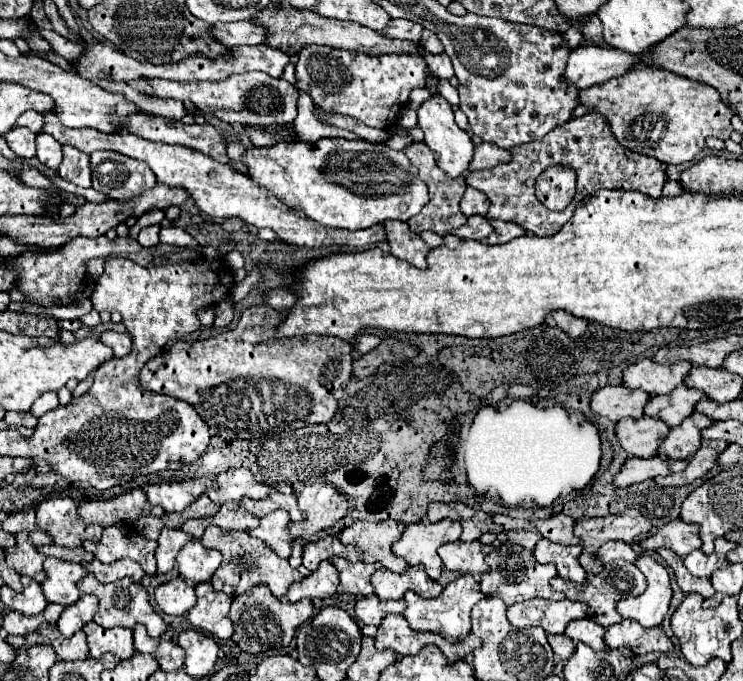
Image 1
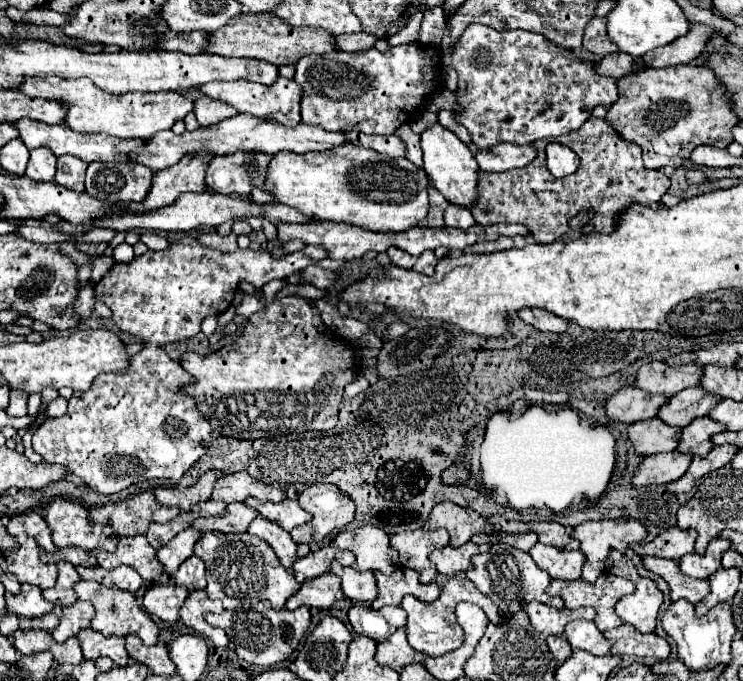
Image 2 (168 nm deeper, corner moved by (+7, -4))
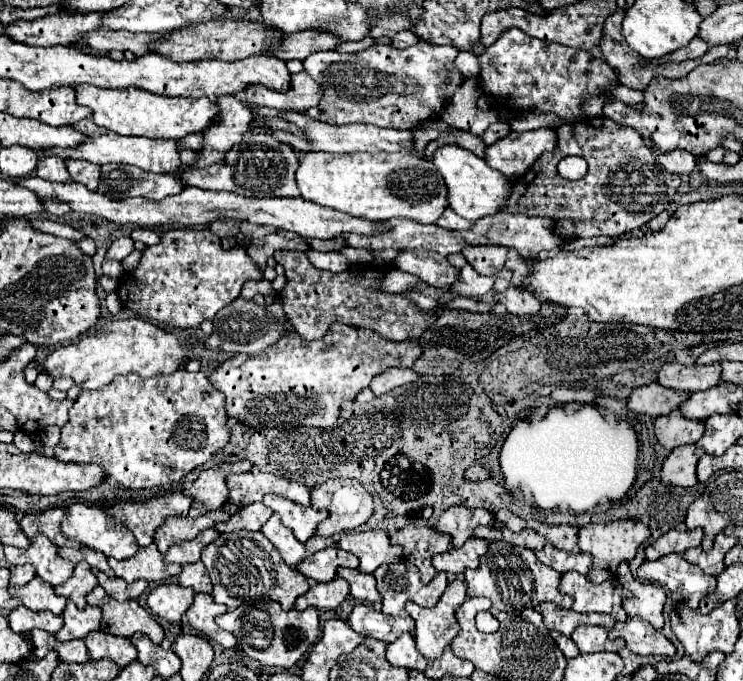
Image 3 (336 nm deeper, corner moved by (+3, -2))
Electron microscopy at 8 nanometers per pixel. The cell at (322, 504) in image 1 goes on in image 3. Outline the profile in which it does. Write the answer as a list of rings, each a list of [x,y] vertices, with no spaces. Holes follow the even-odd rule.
[[[329,479],[315,487],[311,503],[317,509],[327,509],[329,517],[317,527],[317,535],[331,537],[335,533],[353,531],[373,515],[373,497],[355,479]]]

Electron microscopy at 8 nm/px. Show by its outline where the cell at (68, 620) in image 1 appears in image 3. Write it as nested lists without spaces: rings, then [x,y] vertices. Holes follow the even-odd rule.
[[[71,601],[67,603],[65,611],[63,611],[63,627],[59,629],[59,633],[55,635],[57,641],[71,641],[71,639],[83,639],[87,637],[91,631],[99,629],[99,621],[101,621],[101,609],[99,607],[91,607],[87,605],[85,609],[77,609]]]

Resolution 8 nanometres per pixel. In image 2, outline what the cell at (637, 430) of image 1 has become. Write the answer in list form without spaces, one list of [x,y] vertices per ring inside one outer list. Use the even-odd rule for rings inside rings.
[[[653,417],[639,423],[631,423],[627,429],[627,435],[637,455],[647,457],[647,455],[673,451],[677,447],[681,429],[665,425],[661,419]]]

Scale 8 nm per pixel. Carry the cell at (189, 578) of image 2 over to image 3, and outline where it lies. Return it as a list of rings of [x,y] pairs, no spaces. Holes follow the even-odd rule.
[[[201,561],[191,563],[191,565],[183,565],[183,571],[179,575],[179,585],[183,587],[191,587],[195,593],[211,593],[213,585],[211,579],[205,571],[205,565]]]

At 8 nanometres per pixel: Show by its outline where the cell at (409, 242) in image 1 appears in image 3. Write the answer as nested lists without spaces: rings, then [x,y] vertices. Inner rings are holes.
[[[403,251],[393,263],[397,269],[411,273],[439,289],[449,289],[459,277],[459,269],[455,269],[445,257],[439,261],[439,255],[427,251]]]

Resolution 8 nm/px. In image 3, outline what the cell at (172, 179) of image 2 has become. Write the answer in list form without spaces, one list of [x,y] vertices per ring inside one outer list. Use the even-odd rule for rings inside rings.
[[[225,95],[217,99],[217,105],[221,107],[219,123],[213,125],[203,133],[205,149],[197,153],[197,169],[203,169],[215,161],[221,161],[223,155],[243,139],[243,135],[249,131],[249,123],[253,119],[253,109],[243,103],[239,97]]]

